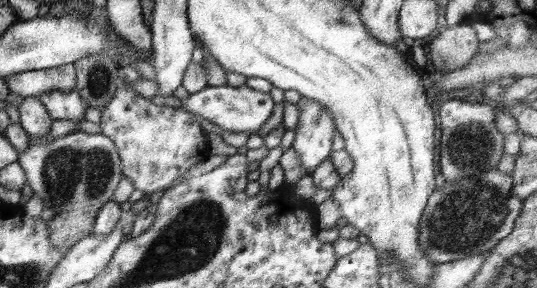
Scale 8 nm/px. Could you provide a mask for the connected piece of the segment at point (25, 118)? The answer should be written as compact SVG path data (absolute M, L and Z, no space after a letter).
M26 97L17 106L20 125L30 136L46 136L52 128L53 119L39 97Z

